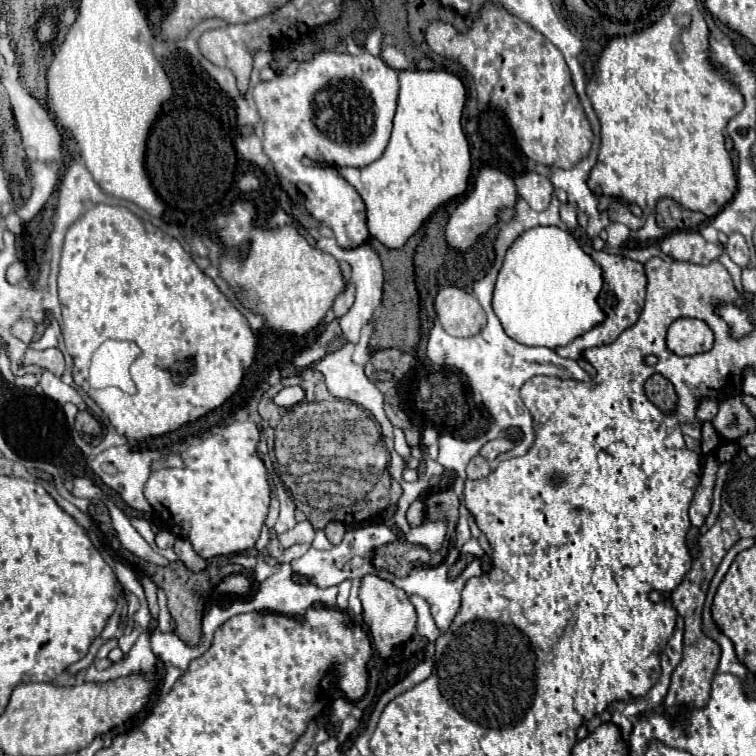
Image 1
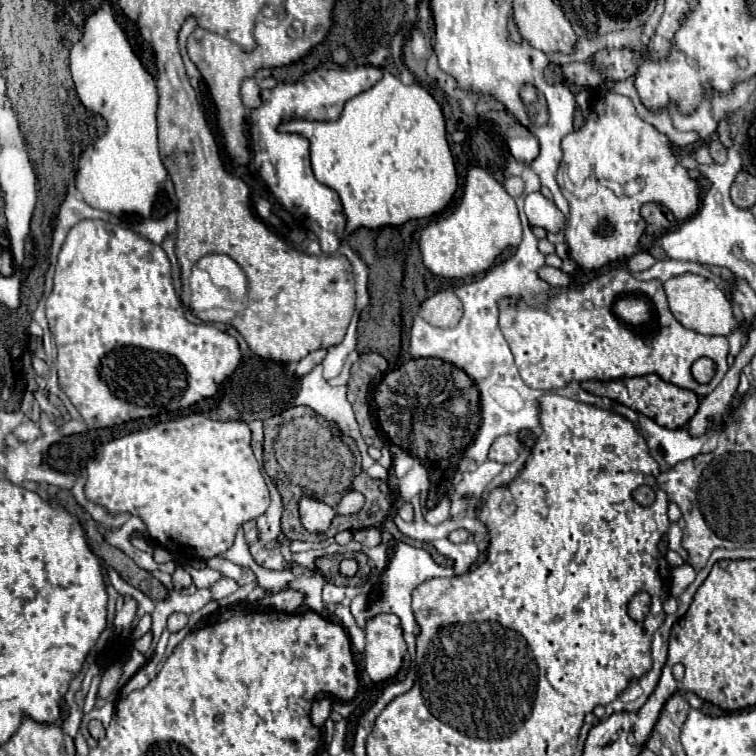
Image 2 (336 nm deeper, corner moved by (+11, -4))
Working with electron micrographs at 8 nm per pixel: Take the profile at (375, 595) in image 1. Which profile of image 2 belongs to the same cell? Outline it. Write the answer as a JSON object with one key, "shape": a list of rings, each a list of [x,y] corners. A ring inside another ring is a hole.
{"shape":[[[377,614],[365,626],[365,672],[373,682],[383,682],[397,674],[407,652],[401,620],[393,614]]]}

